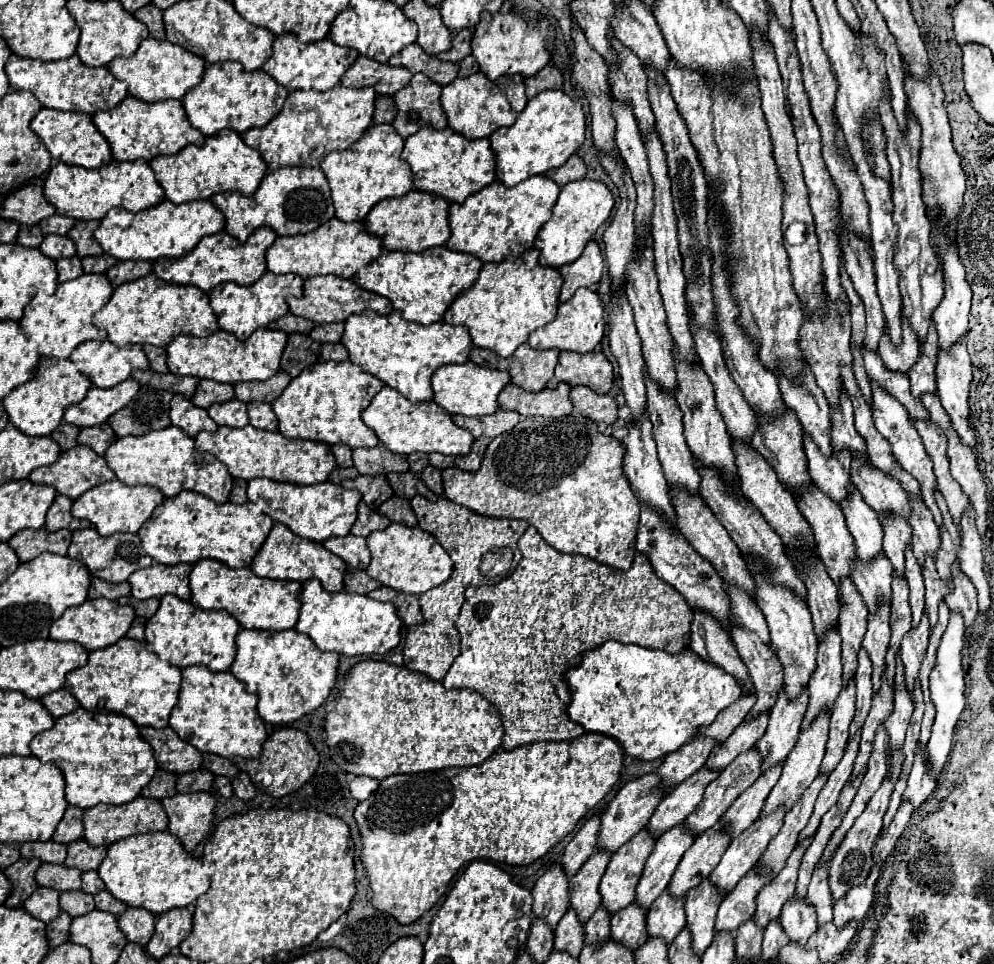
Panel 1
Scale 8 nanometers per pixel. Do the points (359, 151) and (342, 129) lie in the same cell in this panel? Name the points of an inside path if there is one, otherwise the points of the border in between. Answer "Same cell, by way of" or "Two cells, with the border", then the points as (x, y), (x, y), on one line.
Two cells, with the border (319, 168), (321, 161), (329, 153), (349, 149), (372, 124)

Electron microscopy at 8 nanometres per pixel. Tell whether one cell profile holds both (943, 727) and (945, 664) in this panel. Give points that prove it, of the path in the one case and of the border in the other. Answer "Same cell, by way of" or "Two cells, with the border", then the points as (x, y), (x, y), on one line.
Same cell, by way of (943, 696)

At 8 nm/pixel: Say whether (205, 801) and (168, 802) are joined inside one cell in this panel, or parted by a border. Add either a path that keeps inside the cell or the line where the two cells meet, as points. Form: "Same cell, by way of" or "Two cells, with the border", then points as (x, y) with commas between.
Same cell, by way of (172, 807)

